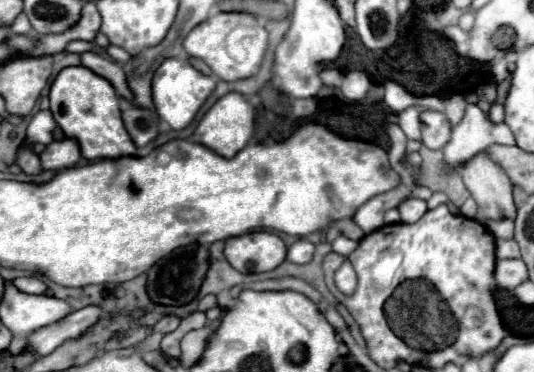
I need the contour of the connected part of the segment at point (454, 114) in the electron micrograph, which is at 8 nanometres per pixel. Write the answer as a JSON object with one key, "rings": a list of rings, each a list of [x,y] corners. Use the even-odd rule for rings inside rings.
{"rings":[[[454,94],[454,96],[446,98],[446,108],[444,108],[444,114],[448,116],[448,120],[450,120],[450,124],[452,124],[452,126],[456,126],[456,124],[462,120],[464,110],[466,110],[466,100],[464,100],[462,96]]]}

